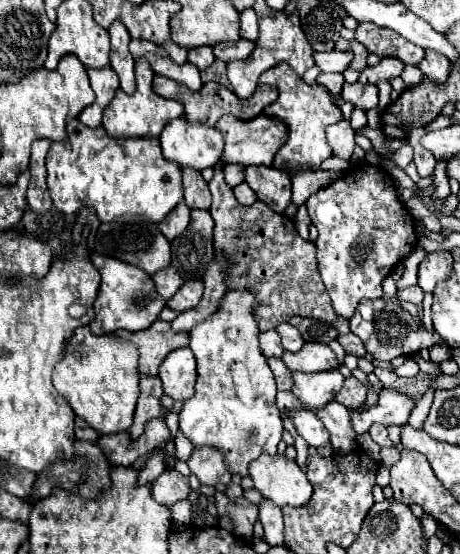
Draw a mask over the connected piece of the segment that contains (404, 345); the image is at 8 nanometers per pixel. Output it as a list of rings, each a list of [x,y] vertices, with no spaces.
[[[397,298],[363,300],[361,306],[357,306],[349,324],[351,324],[351,332],[361,338],[367,352],[375,360],[385,360],[385,362],[393,360],[395,356],[411,356],[421,348],[429,348],[441,342],[441,338],[435,332],[427,332],[423,328],[421,320],[415,320],[407,310],[403,310]]]

